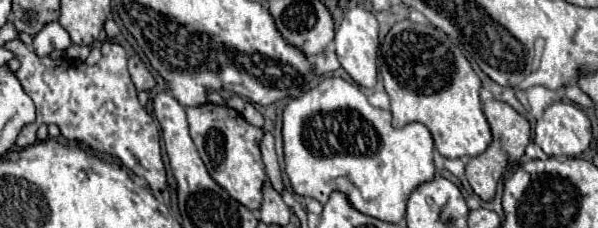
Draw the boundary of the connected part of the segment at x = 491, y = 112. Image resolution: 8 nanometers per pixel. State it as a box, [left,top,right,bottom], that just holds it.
[466,100,530,200]

